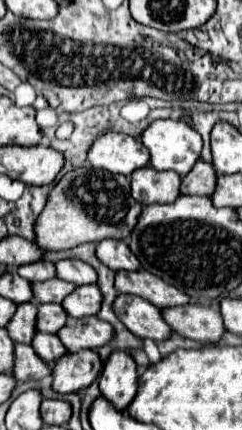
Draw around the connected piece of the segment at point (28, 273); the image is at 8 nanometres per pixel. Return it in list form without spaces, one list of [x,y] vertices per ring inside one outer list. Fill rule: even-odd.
[[[40,260],[34,264],[24,264],[18,268],[18,274],[28,282],[42,282],[56,276],[56,266],[50,260]]]

